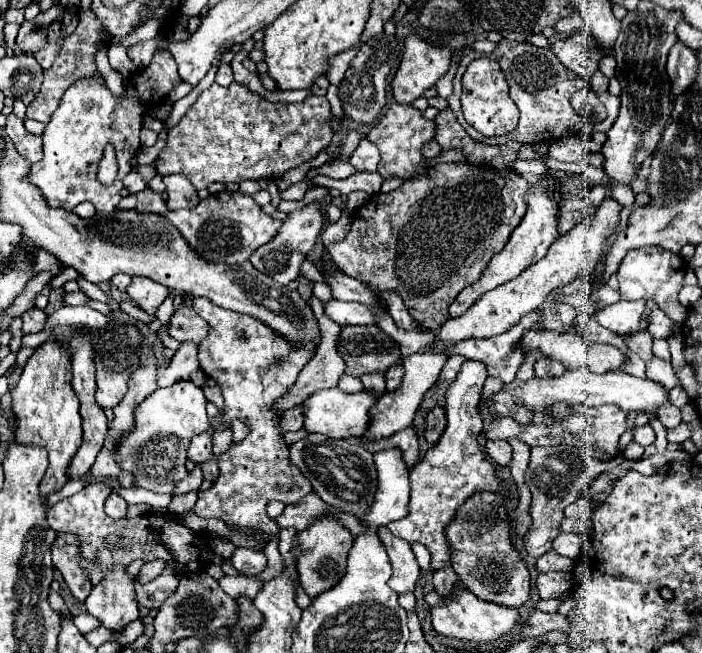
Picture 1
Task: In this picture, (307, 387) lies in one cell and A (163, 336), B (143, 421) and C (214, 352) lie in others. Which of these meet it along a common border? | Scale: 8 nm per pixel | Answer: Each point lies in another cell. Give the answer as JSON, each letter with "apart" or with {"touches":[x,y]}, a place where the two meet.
{"A":"apart","B":"apart","C":{"touches":[292,384]}}

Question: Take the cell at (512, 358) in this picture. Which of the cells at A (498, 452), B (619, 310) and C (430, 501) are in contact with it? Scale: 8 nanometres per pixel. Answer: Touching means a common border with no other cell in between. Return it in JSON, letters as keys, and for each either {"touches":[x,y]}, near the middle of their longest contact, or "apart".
{"A":"apart","B":"apart","C":{"touches":[480,361]}}

